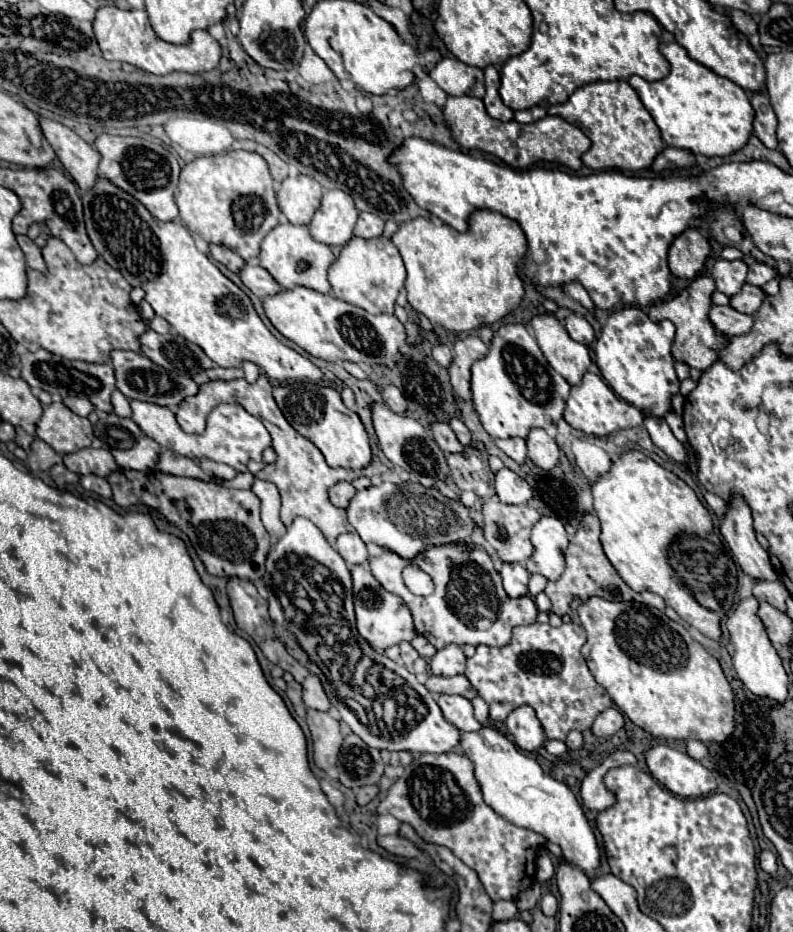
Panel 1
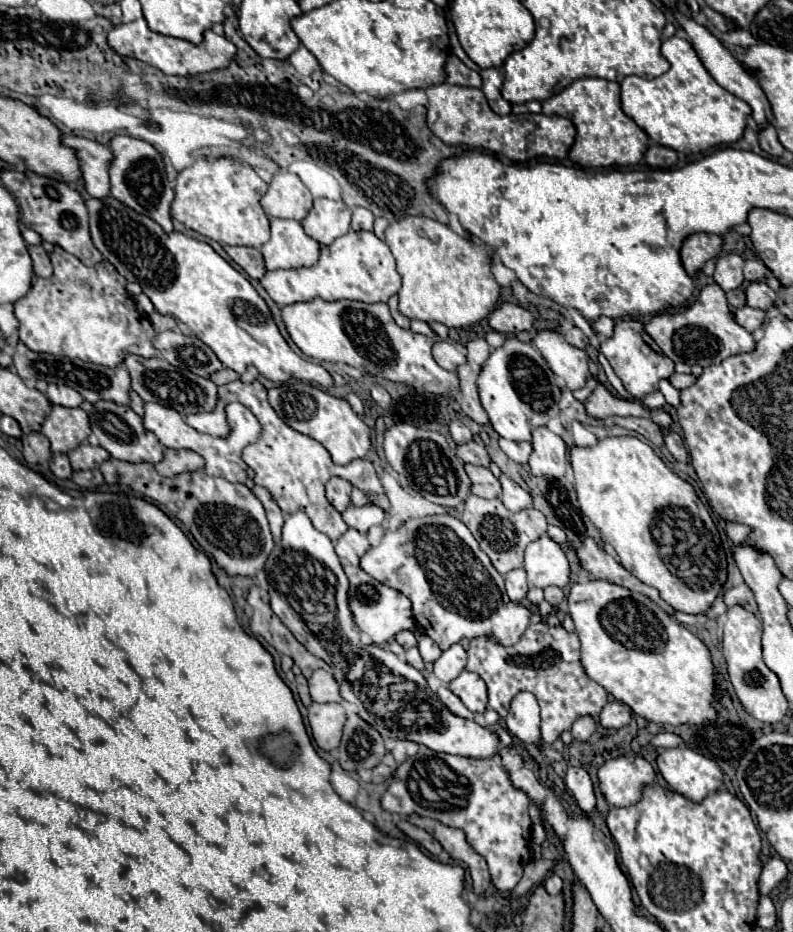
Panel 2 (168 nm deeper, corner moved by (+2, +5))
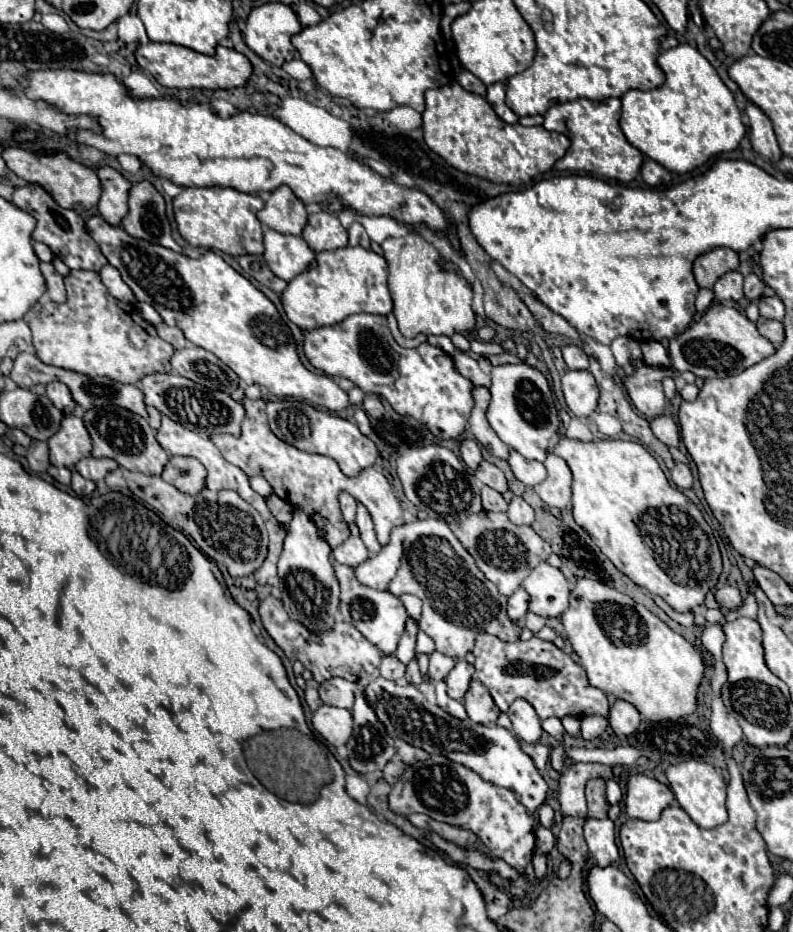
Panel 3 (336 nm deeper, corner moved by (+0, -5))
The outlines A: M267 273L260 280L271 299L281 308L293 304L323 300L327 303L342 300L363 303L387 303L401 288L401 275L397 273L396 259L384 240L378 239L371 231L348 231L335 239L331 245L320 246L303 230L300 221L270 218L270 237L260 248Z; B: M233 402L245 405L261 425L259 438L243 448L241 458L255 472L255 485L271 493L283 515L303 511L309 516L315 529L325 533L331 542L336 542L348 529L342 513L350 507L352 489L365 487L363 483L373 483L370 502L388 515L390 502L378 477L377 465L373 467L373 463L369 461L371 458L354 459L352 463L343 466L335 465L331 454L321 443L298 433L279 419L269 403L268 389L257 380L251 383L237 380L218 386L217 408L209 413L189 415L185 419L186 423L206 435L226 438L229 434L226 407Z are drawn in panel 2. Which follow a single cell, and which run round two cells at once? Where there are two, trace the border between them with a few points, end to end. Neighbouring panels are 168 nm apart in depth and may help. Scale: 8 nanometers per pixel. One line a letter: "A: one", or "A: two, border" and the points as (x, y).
A: two, border (322, 246), (313, 264), (267, 271)
B: two, border (354, 487), (345, 478), (338, 475), (333, 476), (325, 484), (325, 495), (341, 513)

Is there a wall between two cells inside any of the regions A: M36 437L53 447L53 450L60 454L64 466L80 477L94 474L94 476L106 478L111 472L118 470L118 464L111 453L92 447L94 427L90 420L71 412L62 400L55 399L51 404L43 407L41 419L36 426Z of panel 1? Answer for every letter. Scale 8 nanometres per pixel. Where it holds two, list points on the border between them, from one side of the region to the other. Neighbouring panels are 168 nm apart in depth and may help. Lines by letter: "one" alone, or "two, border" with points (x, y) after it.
A: two, border (91, 447), (82, 447), (61, 456)

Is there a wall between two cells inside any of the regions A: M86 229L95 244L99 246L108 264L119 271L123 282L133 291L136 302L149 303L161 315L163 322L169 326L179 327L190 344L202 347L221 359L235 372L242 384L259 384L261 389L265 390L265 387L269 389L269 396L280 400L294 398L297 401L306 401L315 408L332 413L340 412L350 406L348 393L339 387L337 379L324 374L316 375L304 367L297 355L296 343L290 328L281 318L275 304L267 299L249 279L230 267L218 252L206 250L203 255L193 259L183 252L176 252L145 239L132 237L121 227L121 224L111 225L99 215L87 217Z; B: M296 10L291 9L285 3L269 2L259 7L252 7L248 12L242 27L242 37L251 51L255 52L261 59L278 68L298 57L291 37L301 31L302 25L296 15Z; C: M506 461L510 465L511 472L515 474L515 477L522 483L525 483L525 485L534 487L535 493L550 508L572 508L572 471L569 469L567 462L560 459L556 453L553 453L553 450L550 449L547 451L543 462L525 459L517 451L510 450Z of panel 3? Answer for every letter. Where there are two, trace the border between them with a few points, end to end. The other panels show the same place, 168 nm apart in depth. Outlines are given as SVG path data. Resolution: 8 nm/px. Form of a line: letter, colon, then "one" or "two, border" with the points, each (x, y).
A: one
B: one
C: two, border (543, 462), (546, 476), (541, 482), (533, 486)

